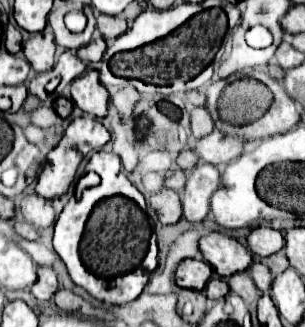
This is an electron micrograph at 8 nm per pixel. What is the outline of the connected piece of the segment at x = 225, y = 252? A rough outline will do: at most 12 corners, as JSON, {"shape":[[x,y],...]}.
{"shape":[[220,232],[204,236],[200,250],[220,276],[250,268],[254,254]]}

